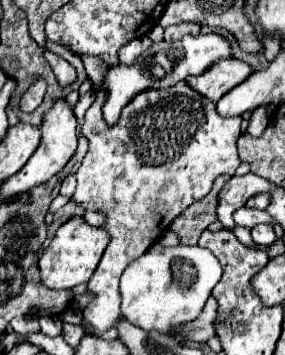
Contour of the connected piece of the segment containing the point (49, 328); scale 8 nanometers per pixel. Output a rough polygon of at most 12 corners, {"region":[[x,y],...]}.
{"region":[[55,316],[39,318],[41,332],[61,334],[61,320]]}

